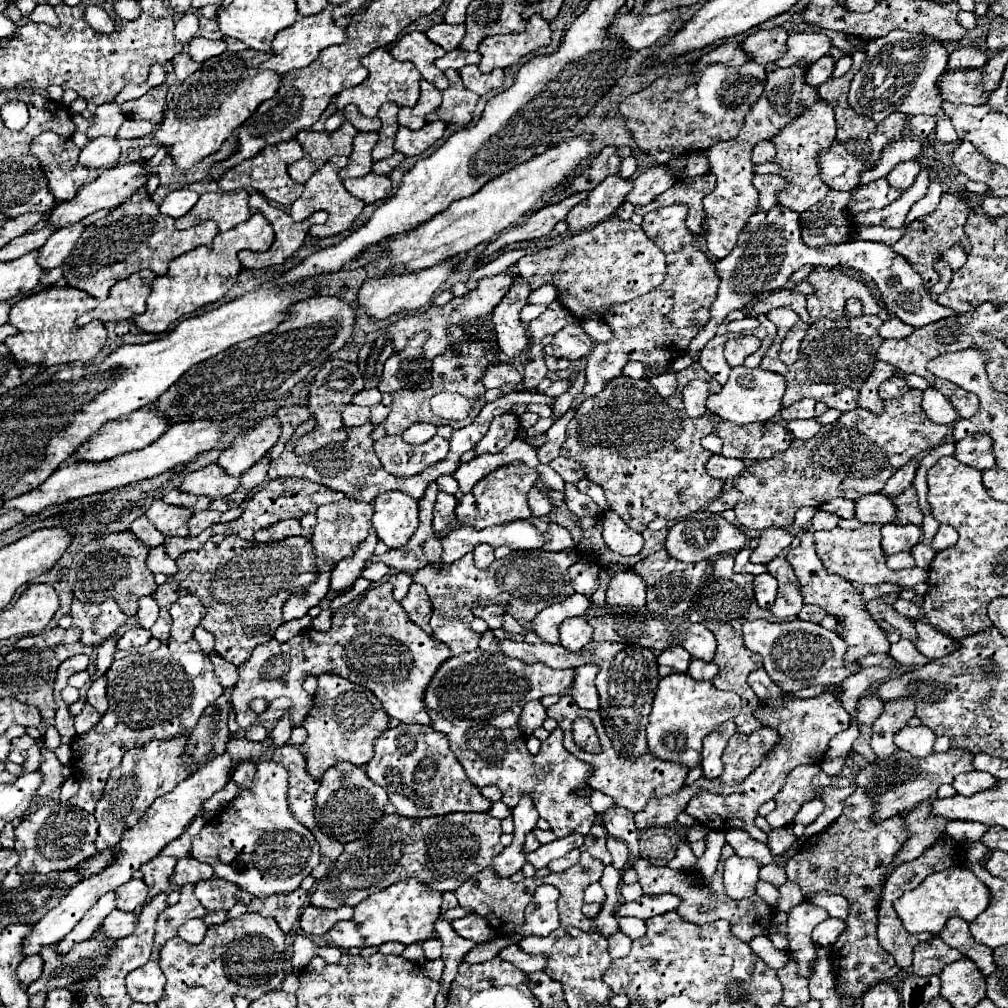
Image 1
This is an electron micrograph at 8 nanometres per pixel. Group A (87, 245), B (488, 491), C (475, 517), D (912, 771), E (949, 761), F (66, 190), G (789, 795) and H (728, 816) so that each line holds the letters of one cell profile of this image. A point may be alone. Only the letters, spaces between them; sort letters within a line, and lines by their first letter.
A
B C
D E
F
G
H

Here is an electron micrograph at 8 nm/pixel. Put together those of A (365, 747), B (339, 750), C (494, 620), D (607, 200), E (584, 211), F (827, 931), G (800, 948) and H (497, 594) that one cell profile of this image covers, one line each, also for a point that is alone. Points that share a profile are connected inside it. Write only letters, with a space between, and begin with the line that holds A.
A B
C
D E
F
G
H

